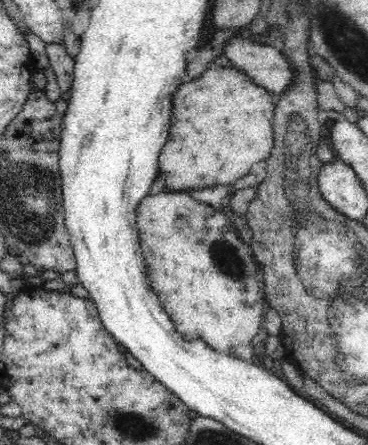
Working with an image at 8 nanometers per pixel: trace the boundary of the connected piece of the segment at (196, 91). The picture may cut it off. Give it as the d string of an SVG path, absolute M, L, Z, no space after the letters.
M224 61L222 69L207 69L200 77L182 82L171 96L168 139L158 156L155 179L163 179L163 190L227 188L247 176L253 165L267 160L274 144L272 98L251 77Z

